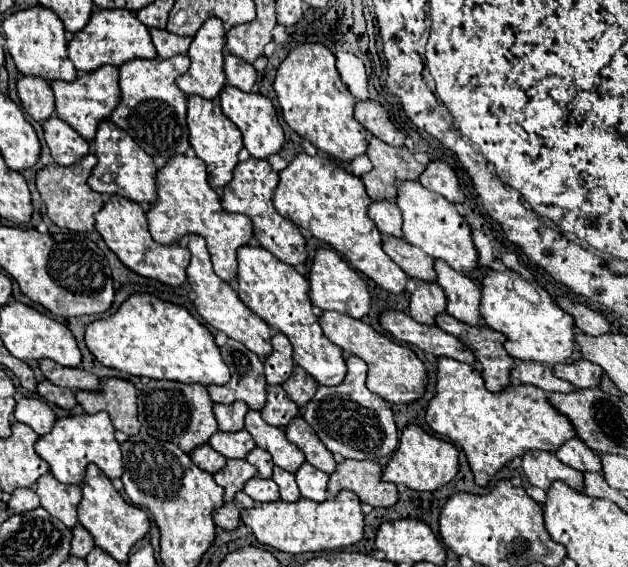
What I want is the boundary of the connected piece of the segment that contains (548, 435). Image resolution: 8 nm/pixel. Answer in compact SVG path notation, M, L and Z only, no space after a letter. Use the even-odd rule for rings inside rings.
M437 358L437 384L435 396L427 406L427 424L463 448L479 486L487 486L495 472L513 456L521 456L527 450L553 452L575 436L571 422L549 404L547 392L541 392L541 388L509 384L503 392L489 392L475 366L453 358Z

